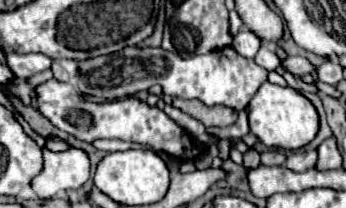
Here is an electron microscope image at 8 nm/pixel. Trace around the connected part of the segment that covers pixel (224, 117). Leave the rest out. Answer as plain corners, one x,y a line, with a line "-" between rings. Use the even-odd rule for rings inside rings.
173,98
173,106
191,114
199,122
203,122
207,128
217,126
225,128
237,120
237,110
227,108
227,106
205,106
201,100
183,100
183,98

